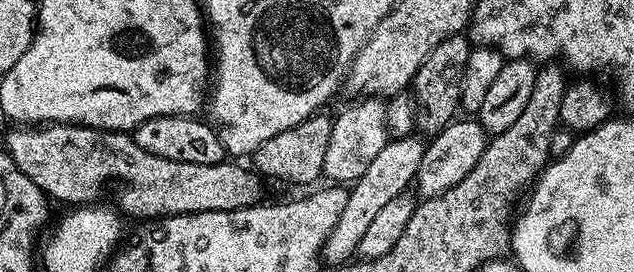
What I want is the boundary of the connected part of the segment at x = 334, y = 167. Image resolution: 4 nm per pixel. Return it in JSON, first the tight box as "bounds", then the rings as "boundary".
{"bounds":[322,96,391,182],"boundary":[[[367,96],[353,101],[351,108],[333,117],[332,139],[324,154],[322,176],[330,182],[353,182],[359,180],[368,170],[368,165],[376,159],[376,154],[384,150],[387,140],[391,139],[390,127],[386,125],[386,100],[377,96]]]}

